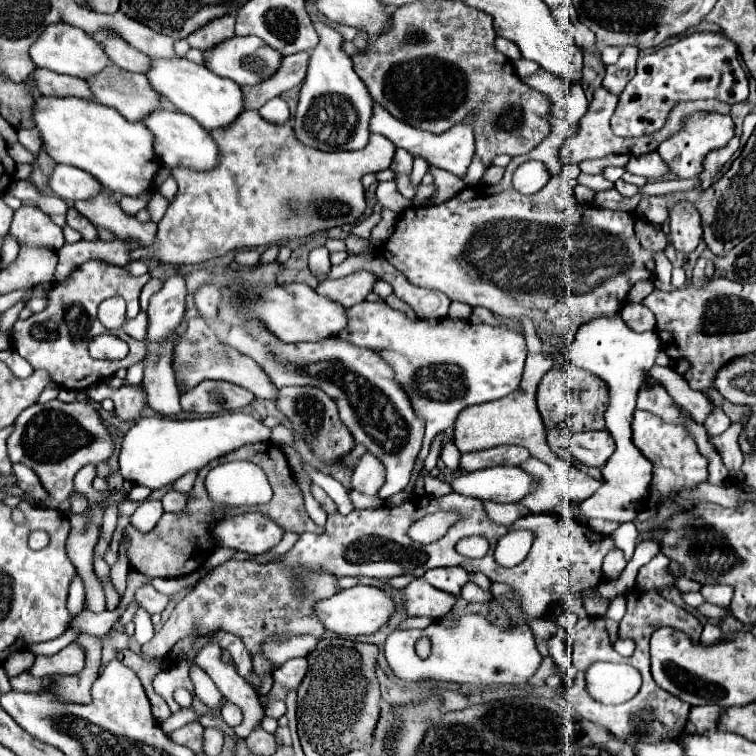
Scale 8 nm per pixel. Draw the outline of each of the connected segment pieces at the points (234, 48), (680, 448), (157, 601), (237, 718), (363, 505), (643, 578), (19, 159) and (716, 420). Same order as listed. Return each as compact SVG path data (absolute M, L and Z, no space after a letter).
M234 36L222 44L218 44L216 48L212 48L208 52L208 58L206 58L206 66L222 76L222 78L228 78L232 82L236 82L238 86L254 86L258 82L264 82L266 78L274 76L274 72L278 70L278 50L274 50L272 46L266 46L266 42L262 42L260 38L254 38L254 36Z
M636 410L632 418L632 442L634 446L652 462L654 476L652 484L662 494L662 502L672 500L674 492L684 488L692 488L706 480L708 476L708 458L698 452L698 446L690 434L686 434L684 426L674 426L664 422L646 410Z
M146 584L136 592L136 602L142 604L148 610L148 613L152 615L162 613L162 610L166 608L166 604L168 604L168 596L160 594L154 586Z
M226 702L222 708L222 718L228 726L238 726L242 722L242 710L238 706L234 706L232 702Z
M350 490L350 502L354 504L356 510L372 510L372 508L380 508L384 504L378 496L366 496L356 490Z
M658 554L654 556L646 566L640 568L636 578L636 590L670 590L676 586L674 576L668 570L670 560L666 556Z
M16 142L13 145L11 145L9 147L8 152L17 164L18 163L34 164L36 161L36 157L26 148L24 148L19 142Z
M712 404L712 412L704 420L704 426L706 426L708 434L722 434L730 426L730 418L724 414L724 410L720 406Z

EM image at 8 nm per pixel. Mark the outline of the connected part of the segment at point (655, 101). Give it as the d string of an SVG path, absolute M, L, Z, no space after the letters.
M684 32L676 42L638 58L636 76L626 84L612 116L612 130L618 136L644 136L658 132L674 104L684 100L716 98L726 104L748 98L746 72L738 62L738 44L724 34Z

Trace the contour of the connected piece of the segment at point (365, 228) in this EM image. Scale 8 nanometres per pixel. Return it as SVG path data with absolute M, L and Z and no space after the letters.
M372 212L366 220L362 220L360 224L356 224L356 226L352 228L352 234L358 236L358 238L370 240L370 232L372 232L372 228L376 226L376 222L380 222L380 212Z

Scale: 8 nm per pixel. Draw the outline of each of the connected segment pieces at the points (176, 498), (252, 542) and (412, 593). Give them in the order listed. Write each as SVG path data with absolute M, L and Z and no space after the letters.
M170 490L164 498L162 498L162 506L166 512L180 512L186 506L188 494L180 494L176 490Z
M260 512L240 514L216 522L212 528L212 540L218 546L236 548L250 554L262 554L276 546L284 536L284 530Z
M416 578L414 582L410 582L402 590L402 594L404 594L404 608L408 616L428 616L432 620L440 620L456 604L454 594L440 592L438 588L430 586L422 578Z

